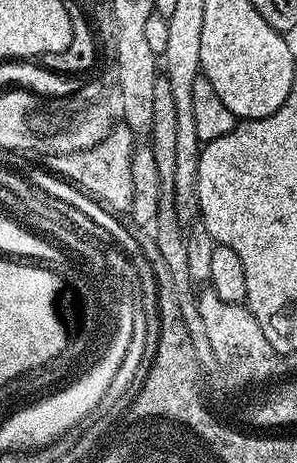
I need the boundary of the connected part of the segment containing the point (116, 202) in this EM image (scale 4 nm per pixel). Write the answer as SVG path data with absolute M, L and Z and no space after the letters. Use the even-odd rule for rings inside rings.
M119 121L100 143L94 143L85 151L76 151L63 155L64 179L87 192L116 213L130 212L131 203L135 199L133 189L133 165L131 158L137 146L136 136L127 128L127 124Z

